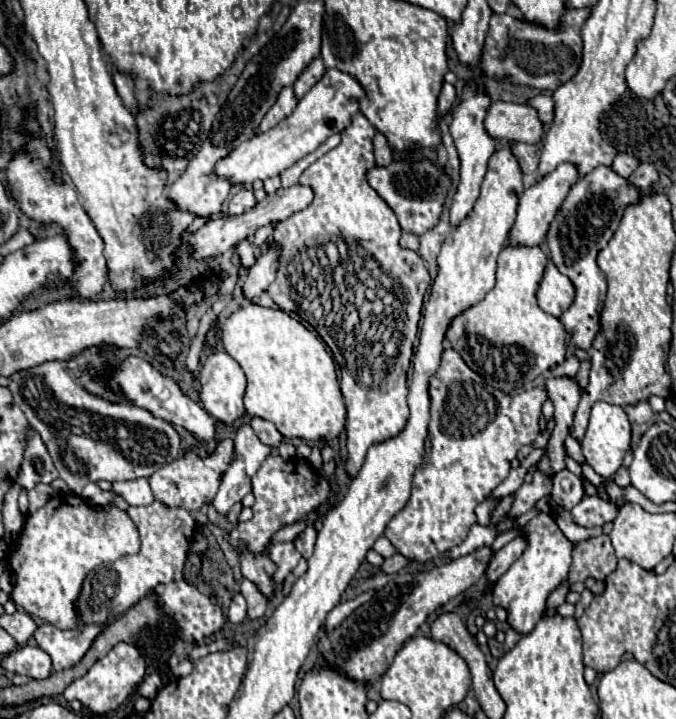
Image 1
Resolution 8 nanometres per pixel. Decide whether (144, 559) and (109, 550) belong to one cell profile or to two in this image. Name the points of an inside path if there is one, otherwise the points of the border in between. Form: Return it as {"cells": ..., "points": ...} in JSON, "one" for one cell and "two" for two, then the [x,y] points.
{"cells":"two","points":[[83,580],[97,566],[113,563],[121,558],[121,556],[135,555],[139,551],[139,535],[133,521],[127,514]]}

